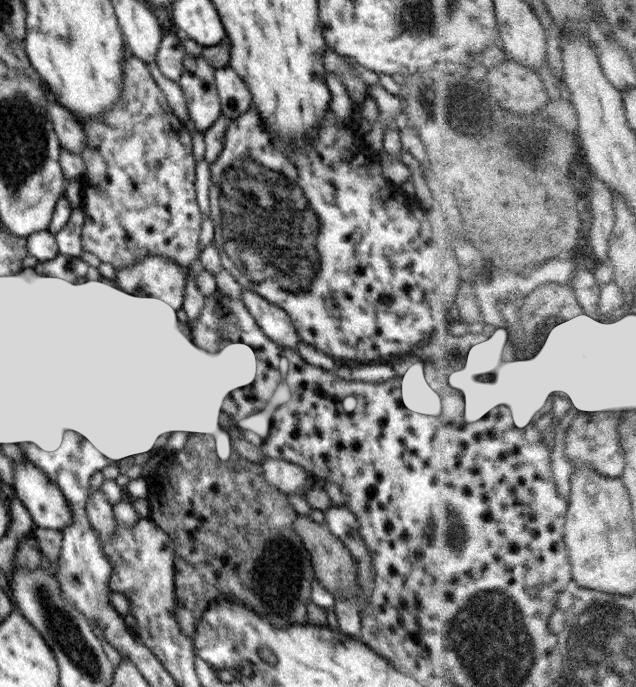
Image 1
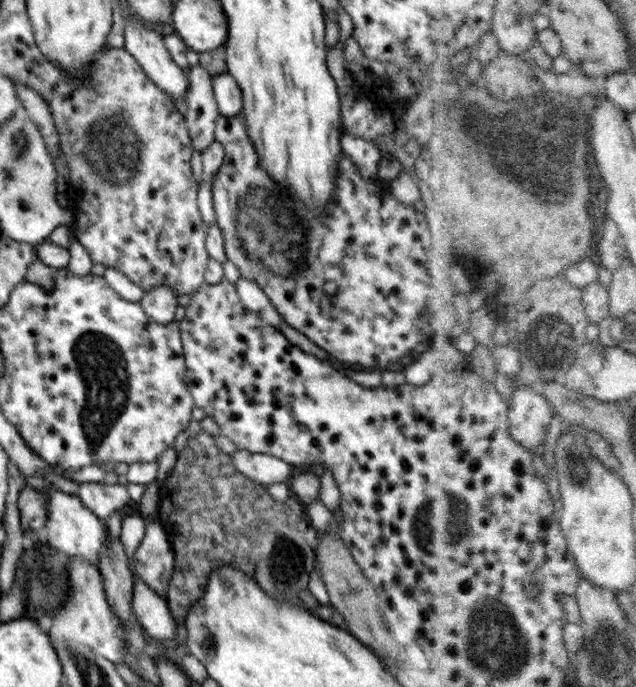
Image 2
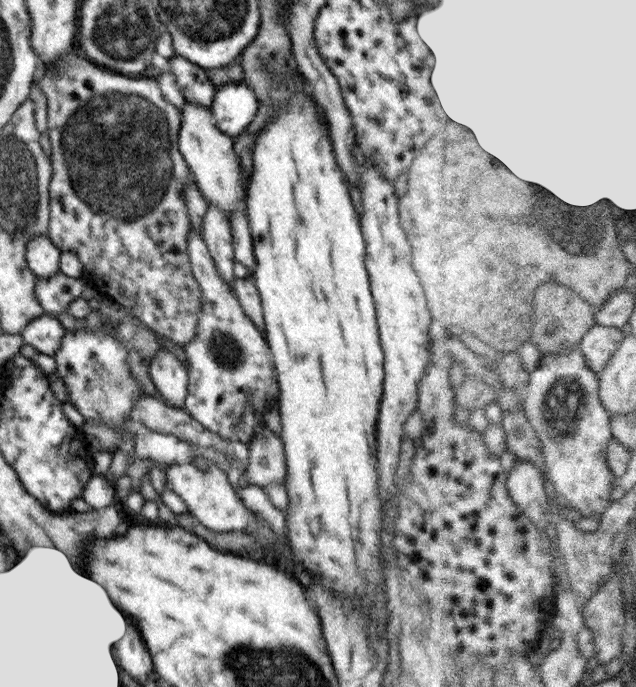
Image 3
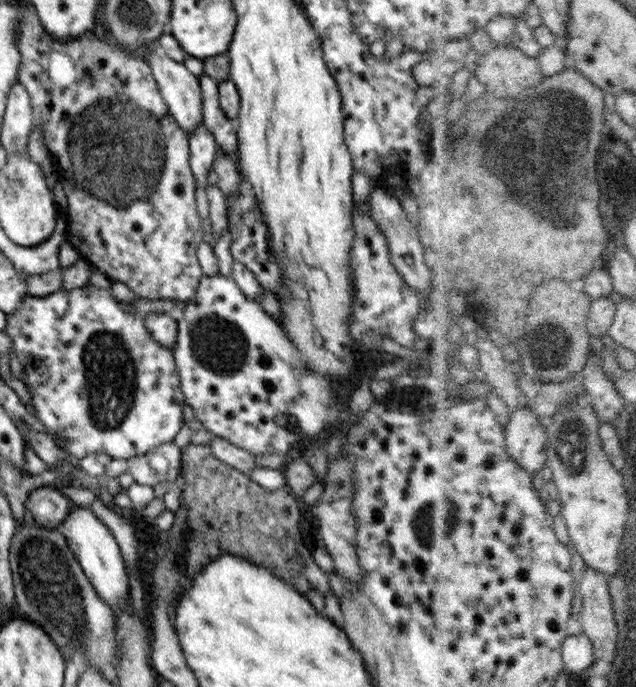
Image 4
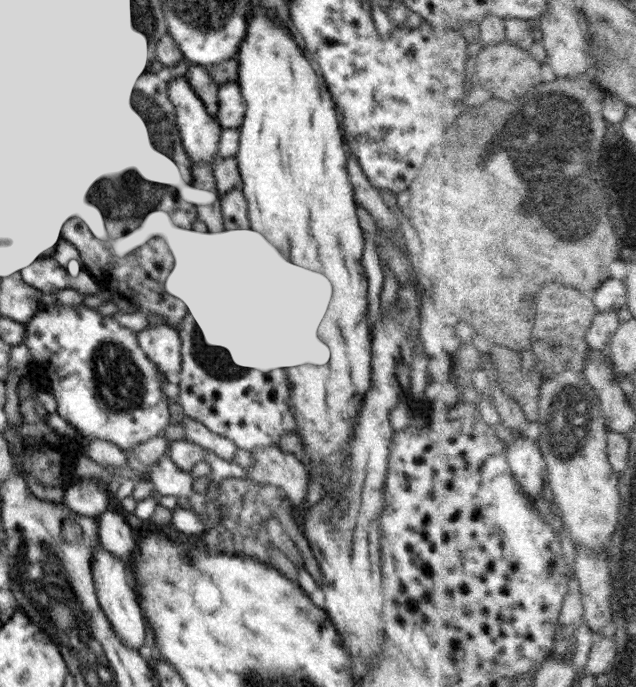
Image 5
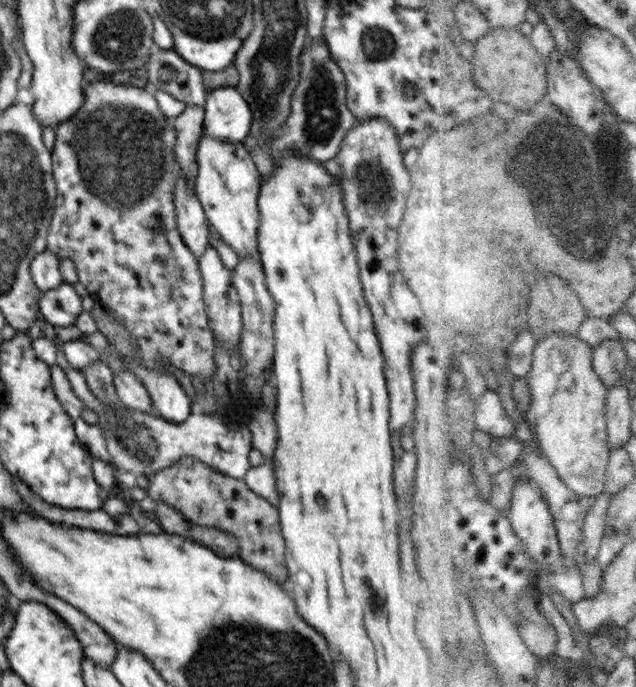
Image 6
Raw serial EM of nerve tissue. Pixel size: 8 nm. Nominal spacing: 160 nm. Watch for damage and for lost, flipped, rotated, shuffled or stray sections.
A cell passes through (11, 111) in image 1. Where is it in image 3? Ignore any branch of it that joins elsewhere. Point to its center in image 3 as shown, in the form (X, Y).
(43, 259)

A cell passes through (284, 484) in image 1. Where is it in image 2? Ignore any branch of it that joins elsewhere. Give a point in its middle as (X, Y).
(269, 470)

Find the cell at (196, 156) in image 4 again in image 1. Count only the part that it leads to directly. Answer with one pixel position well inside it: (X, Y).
(197, 80)

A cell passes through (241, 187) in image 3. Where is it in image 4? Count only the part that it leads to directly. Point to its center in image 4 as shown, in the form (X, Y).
(181, 90)

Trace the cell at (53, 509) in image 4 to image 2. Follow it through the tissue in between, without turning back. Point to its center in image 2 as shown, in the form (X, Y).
(33, 505)

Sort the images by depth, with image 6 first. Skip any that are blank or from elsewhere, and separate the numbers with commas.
6, 3, 5, 4, 2, 1

